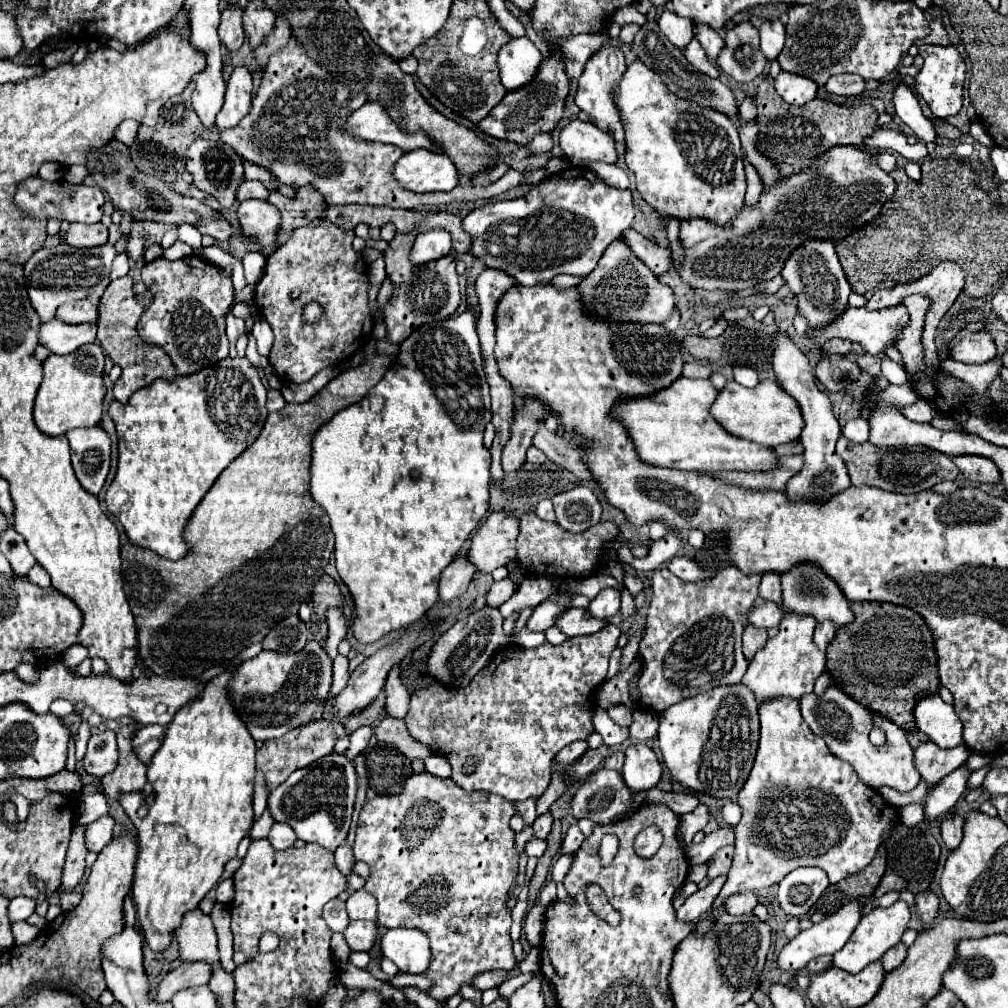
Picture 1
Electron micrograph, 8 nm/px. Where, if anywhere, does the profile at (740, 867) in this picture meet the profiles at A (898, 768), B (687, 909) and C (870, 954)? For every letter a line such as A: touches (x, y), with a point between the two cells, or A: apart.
A: touches (831, 752)
B: touches (717, 894)
C: apart

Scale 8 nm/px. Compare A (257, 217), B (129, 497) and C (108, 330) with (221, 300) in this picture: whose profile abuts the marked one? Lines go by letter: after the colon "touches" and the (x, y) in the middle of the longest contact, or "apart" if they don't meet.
A: apart
B: touches (202, 368)
C: touches (154, 344)

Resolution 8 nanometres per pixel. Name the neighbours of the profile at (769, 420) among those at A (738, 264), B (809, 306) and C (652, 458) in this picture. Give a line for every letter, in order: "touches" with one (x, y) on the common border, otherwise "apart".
A: apart
B: apart
C: touches (729, 432)

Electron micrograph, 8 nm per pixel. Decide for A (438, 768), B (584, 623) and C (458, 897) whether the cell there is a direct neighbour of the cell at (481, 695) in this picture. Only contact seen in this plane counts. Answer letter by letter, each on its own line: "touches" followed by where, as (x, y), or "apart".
A: touches (446, 758)
B: touches (589, 634)
C: touches (482, 790)

